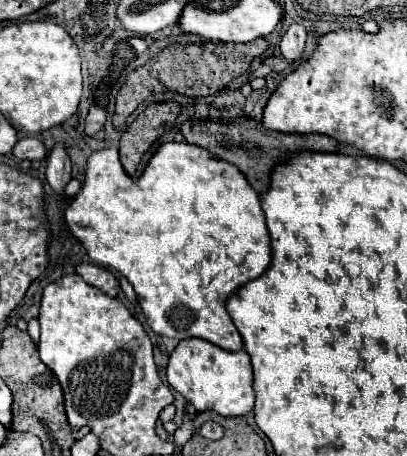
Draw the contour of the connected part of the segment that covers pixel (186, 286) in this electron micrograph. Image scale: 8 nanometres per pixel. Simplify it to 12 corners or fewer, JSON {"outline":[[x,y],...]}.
{"outline":[[190,143],[66,209],[156,333],[242,349],[226,299],[272,261],[260,195]]}

